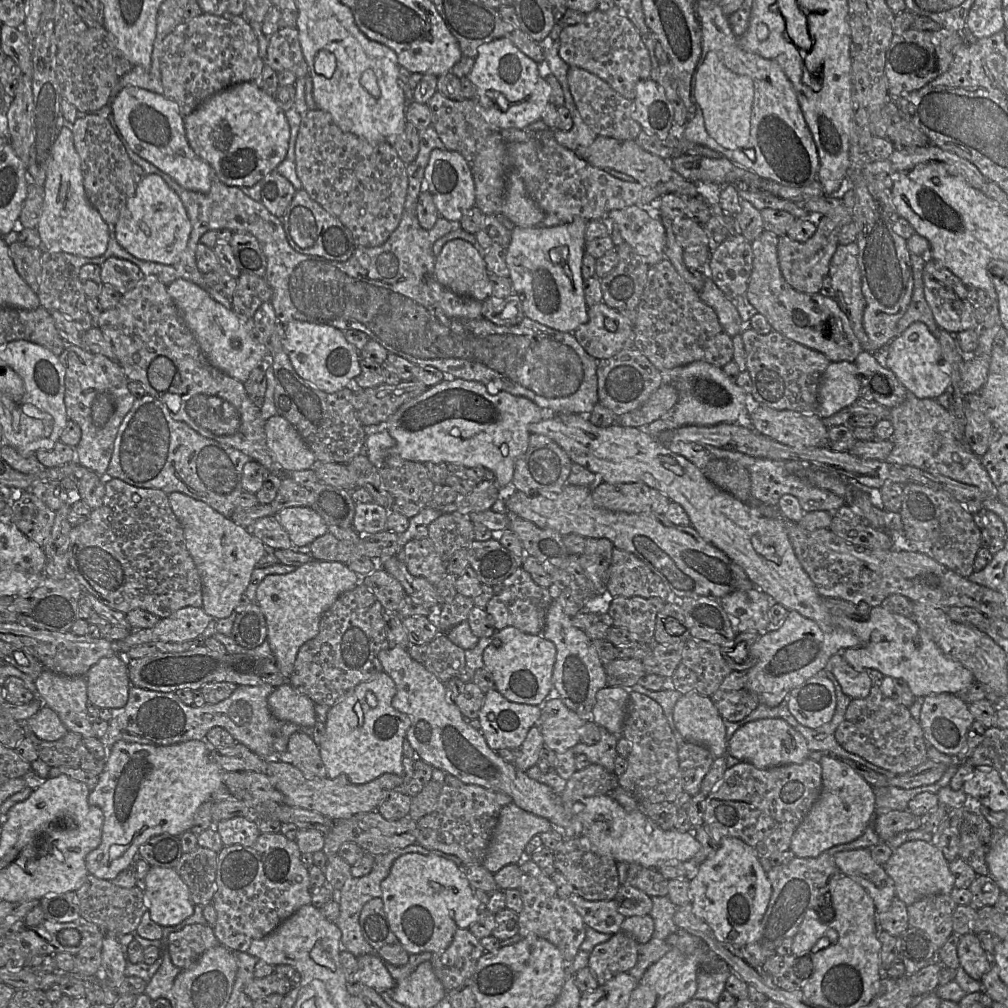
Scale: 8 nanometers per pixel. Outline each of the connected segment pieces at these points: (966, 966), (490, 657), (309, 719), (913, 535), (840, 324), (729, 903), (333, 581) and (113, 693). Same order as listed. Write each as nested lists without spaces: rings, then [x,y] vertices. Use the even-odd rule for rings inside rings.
[[[974,933],[961,936],[958,945],[960,967],[975,980],[981,981],[989,971],[992,958],[983,949],[981,942]]]
[[[508,626],[496,630],[483,652],[485,668],[491,673],[495,688],[508,700],[541,706],[553,688],[552,674],[557,650],[554,643],[540,634],[528,634]]]
[[[289,682],[274,688],[268,697],[268,706],[273,716],[282,721],[306,727],[313,727],[317,721],[315,703],[308,696],[296,691]]]
[[[918,483],[904,484],[903,501],[900,510],[902,530],[885,530],[893,540],[892,550],[908,550],[924,553],[963,577],[969,577],[974,570],[974,561],[981,545],[981,529],[974,522],[973,514],[943,490],[933,489]]]
[[[764,231],[752,242],[752,273],[745,294],[750,304],[758,313],[767,319],[774,331],[782,334],[786,338],[824,354],[831,362],[855,362],[862,350],[862,346],[850,325],[848,317],[835,299],[823,296],[820,293],[814,295],[802,293],[787,283],[779,266],[777,251],[778,239],[778,236]]]
[[[725,837],[713,856],[705,860],[690,880],[693,913],[707,923],[721,940],[743,948],[765,914],[772,885],[754,849],[736,837]]]
[[[313,559],[288,574],[268,575],[256,592],[259,605],[267,624],[267,641],[271,647],[278,669],[290,678],[299,649],[317,636],[323,614],[340,595],[353,590],[361,577],[341,562]]]
[[[113,655],[100,659],[85,678],[90,704],[109,709],[126,705],[131,682],[125,657]]]

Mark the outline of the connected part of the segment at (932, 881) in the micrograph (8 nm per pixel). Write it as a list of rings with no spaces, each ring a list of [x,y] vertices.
[[[924,840],[904,842],[892,852],[883,867],[887,875],[893,880],[896,898],[907,906],[927,896],[950,895],[955,887],[954,877],[949,869],[949,862],[942,851],[931,842]]]

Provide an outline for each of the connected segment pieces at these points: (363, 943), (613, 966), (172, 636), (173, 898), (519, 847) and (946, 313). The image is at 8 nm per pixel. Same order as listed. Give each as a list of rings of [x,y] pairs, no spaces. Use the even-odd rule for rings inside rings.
[[[417,842],[415,844],[409,845],[405,848],[401,848],[387,854],[377,855],[375,856],[375,864],[371,872],[362,877],[352,877],[345,882],[341,890],[337,892],[337,901],[340,904],[340,915],[334,921],[336,925],[341,930],[341,947],[351,953],[353,953],[356,957],[365,954],[373,954],[378,955],[375,949],[367,942],[365,939],[361,927],[360,927],[360,913],[363,906],[373,898],[381,898],[382,890],[381,890],[381,882],[388,876],[391,866],[393,862],[400,857],[401,855],[408,853],[421,853],[423,855],[433,854],[440,856],[442,858],[453,861],[456,865],[458,865],[461,869],[465,864],[463,861],[455,855],[444,853],[440,850],[435,849],[427,849]]]
[[[623,931],[596,945],[590,953],[587,967],[598,984],[603,985],[617,974],[629,972],[637,963],[638,945],[632,936]]]
[[[184,607],[170,617],[160,619],[152,628],[132,630],[128,637],[115,642],[117,651],[127,653],[130,648],[151,641],[182,643],[197,640],[213,619],[202,608]]]
[[[151,866],[143,895],[151,919],[161,927],[177,925],[194,912],[190,891],[173,868]]]
[[[511,802],[500,812],[482,866],[495,874],[506,865],[519,864],[528,857],[525,847],[532,837],[553,827],[548,819]]]
[[[926,258],[923,282],[925,299],[940,329],[957,334],[977,327],[975,306],[968,300],[968,288],[960,278]]]

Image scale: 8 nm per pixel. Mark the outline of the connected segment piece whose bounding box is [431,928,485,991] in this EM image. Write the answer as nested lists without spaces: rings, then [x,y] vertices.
[[[458,929],[451,944],[444,950],[432,953],[431,963],[434,971],[447,991],[452,990],[463,983],[466,979],[472,978],[478,960],[485,953],[480,940],[468,929]]]

